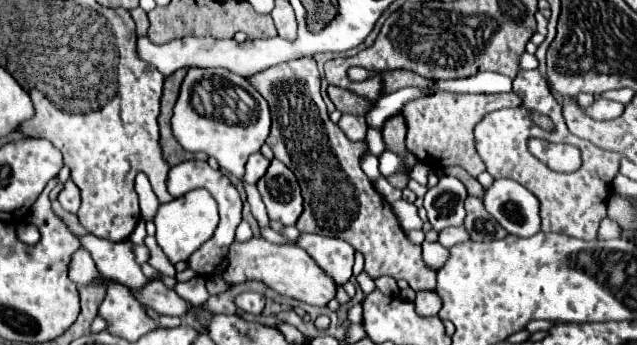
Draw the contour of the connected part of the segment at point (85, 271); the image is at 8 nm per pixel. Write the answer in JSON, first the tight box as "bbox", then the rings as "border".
{"bbox":[70,247,112,285],"border":[[[82,247],[72,255],[70,279],[76,285],[92,285],[92,283],[98,283],[98,281],[102,281],[102,285],[110,285],[112,283],[112,279],[106,279],[106,277],[100,275],[100,271],[96,269],[96,263],[88,255],[88,251],[84,251]]]}

